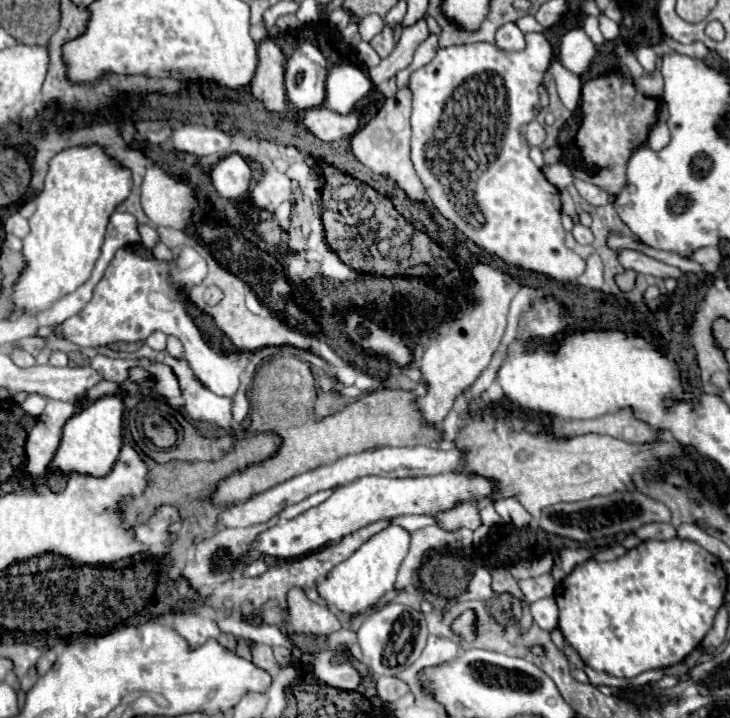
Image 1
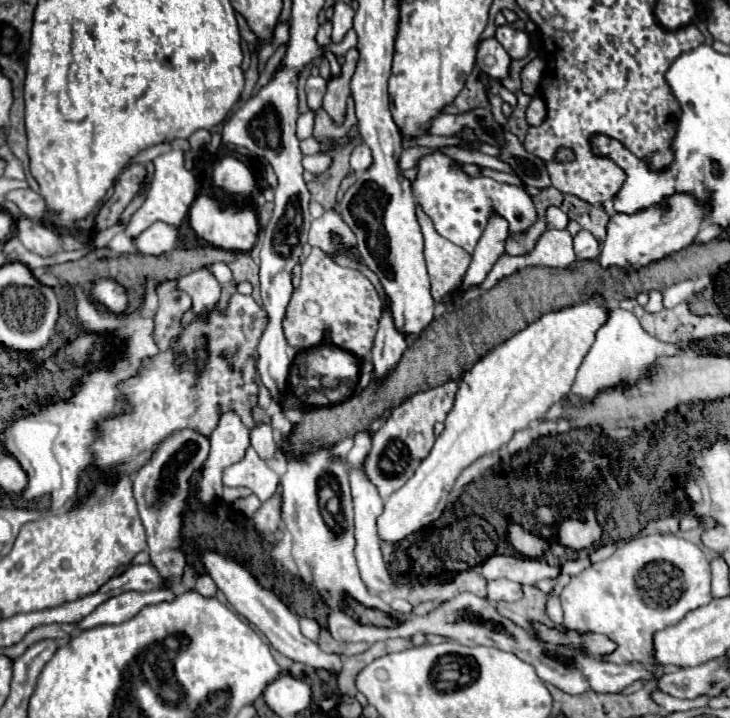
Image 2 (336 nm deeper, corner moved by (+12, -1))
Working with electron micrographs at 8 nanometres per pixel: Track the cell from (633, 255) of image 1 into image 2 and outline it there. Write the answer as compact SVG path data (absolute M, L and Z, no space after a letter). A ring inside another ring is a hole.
M582 230L574 238L574 252L578 260L596 260L600 256L600 242L588 230Z

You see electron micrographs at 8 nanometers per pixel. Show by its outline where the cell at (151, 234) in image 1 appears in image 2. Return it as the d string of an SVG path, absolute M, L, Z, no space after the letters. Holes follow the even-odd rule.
M222 262L212 264L212 266L210 266L210 272L212 272L214 278L220 282L220 286L226 286L226 284L232 280L232 272L230 272L230 268L228 268L226 264L222 264Z

